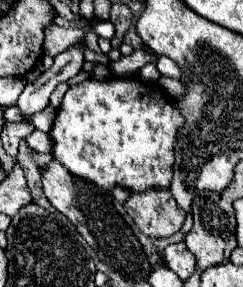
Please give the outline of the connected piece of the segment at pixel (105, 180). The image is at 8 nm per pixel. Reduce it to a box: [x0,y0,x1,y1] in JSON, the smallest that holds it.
[50,78,184,192]

